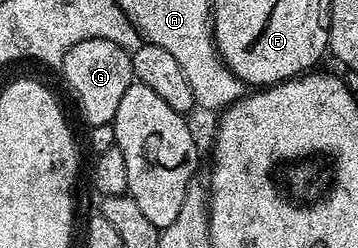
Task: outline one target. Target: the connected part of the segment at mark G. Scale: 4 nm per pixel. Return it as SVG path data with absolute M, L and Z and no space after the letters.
M99 38L80 40L80 44L68 48L60 73L67 88L74 93L78 110L87 127L111 125L116 116L116 108L120 108L120 99L136 81L131 51L120 48L120 44L112 44L112 40Z

